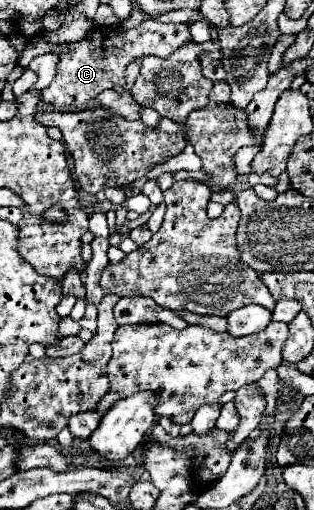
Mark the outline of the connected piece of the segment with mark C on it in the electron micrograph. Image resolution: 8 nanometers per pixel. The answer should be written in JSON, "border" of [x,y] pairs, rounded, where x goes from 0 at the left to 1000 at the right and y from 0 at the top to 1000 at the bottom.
{"border":[[[490,35],[452,43],[439,55],[382,59],[382,55],[299,55],[268,78],[236,82],[217,102],[185,106],[185,145],[172,161],[134,180],[146,204],[178,212],[204,208],[261,208],[280,196],[306,192],[318,180],[395,165],[395,137],[414,122],[459,110],[535,114],[561,94],[611,82],[599,47],[516,47]]]}

